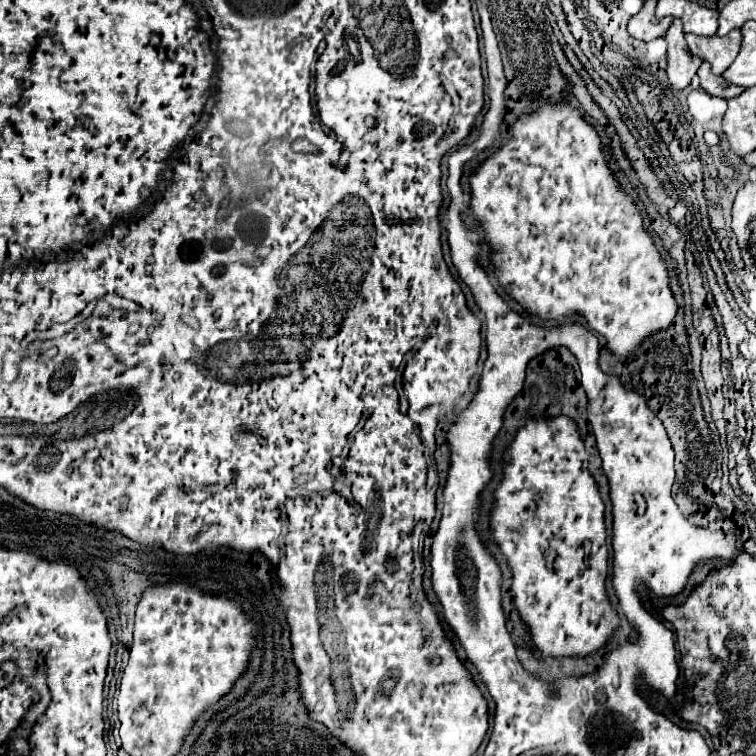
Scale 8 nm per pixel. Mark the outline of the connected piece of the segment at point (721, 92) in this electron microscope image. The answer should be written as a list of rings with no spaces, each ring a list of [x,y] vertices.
[[[704,61],[698,69],[698,77],[700,77],[700,87],[708,93],[708,95],[714,95],[714,97],[722,97],[722,99],[732,99],[736,95],[740,95],[744,91],[744,87],[734,87],[730,83],[726,83],[722,77],[716,77],[712,75],[710,71],[710,65]]]

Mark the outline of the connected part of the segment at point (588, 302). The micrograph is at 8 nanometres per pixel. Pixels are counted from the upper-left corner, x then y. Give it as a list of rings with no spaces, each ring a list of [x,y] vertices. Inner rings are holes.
[[[548,103],[542,111],[532,113],[532,115],[522,115],[508,131],[508,143],[504,143],[492,157],[488,157],[470,177],[470,189],[472,189],[472,213],[476,215],[476,219],[480,219],[480,223],[484,225],[484,233],[492,245],[494,251],[494,265],[498,267],[498,279],[502,283],[502,287],[506,289],[506,293],[510,297],[514,297],[518,303],[522,303],[530,313],[540,315],[542,319],[558,319],[562,315],[570,315],[570,313],[580,313],[586,317],[588,325],[598,331],[600,335],[606,337],[608,341],[608,349],[616,355],[634,355],[642,343],[642,339],[658,329],[666,329],[674,315],[676,315],[676,301],[670,293],[668,287],[668,271],[666,265],[660,259],[660,253],[656,253],[654,249],[654,241],[650,239],[650,235],[644,231],[642,227],[642,215],[640,209],[634,205],[634,201],[620,189],[620,185],[614,181],[604,155],[602,155],[602,143],[600,137],[596,133],[596,129],[592,125],[588,125],[582,119],[582,113],[574,111],[570,105],[560,103],[560,105],[552,105]]]

